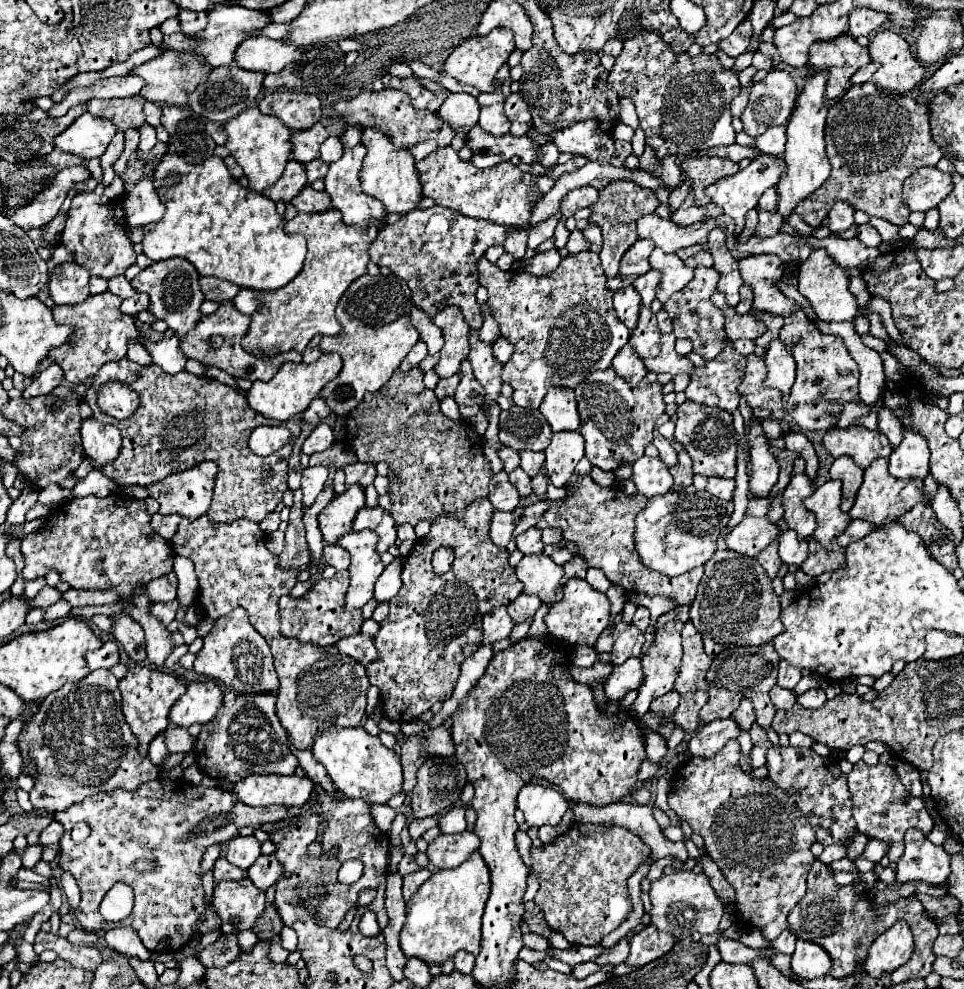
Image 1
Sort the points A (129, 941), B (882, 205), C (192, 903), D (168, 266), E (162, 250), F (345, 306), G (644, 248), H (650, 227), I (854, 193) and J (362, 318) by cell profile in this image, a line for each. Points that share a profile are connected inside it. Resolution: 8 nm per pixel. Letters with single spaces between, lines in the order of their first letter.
A
B I
C
D
E
F J
G
H

